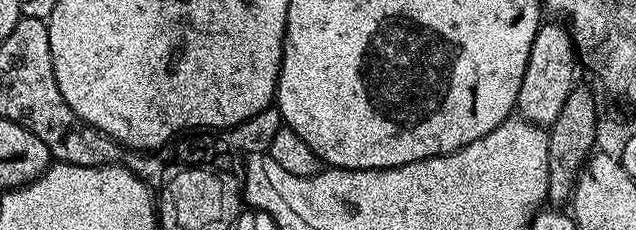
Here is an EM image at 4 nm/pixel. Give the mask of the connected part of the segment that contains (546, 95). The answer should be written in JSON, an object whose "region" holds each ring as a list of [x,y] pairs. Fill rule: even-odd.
{"region":[[[541,22],[530,49],[530,61],[526,61],[526,73],[522,77],[522,89],[518,89],[516,107],[523,118],[548,129],[562,111],[572,89],[577,86],[576,67],[578,56],[572,41],[571,30],[563,22]]]}

